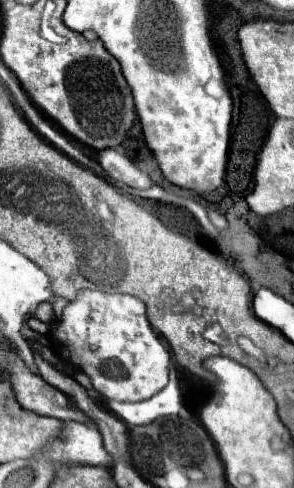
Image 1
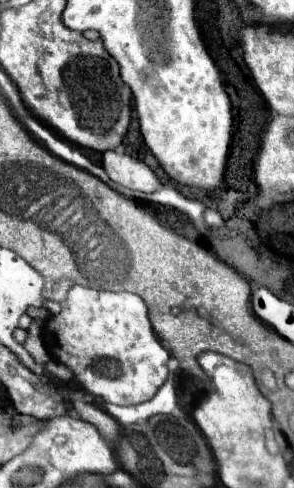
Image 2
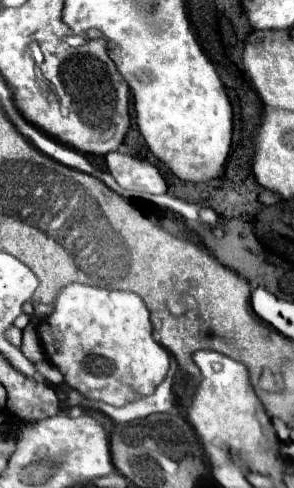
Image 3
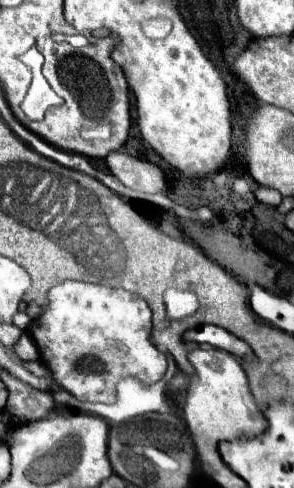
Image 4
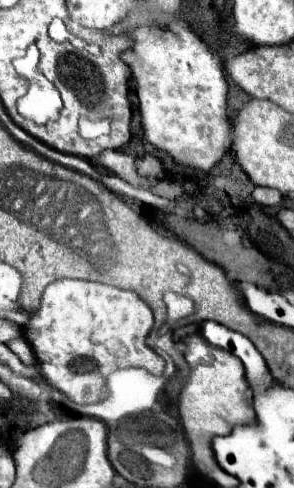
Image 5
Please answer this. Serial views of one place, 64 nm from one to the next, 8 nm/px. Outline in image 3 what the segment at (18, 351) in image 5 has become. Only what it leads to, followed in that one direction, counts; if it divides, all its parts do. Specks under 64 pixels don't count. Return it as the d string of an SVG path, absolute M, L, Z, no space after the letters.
M32 318L32 322L24 328L24 332L22 332L22 346L20 346L24 356L28 360L32 360L32 362L44 360L44 352L42 352L38 334L36 334L36 324L38 324L38 318Z

